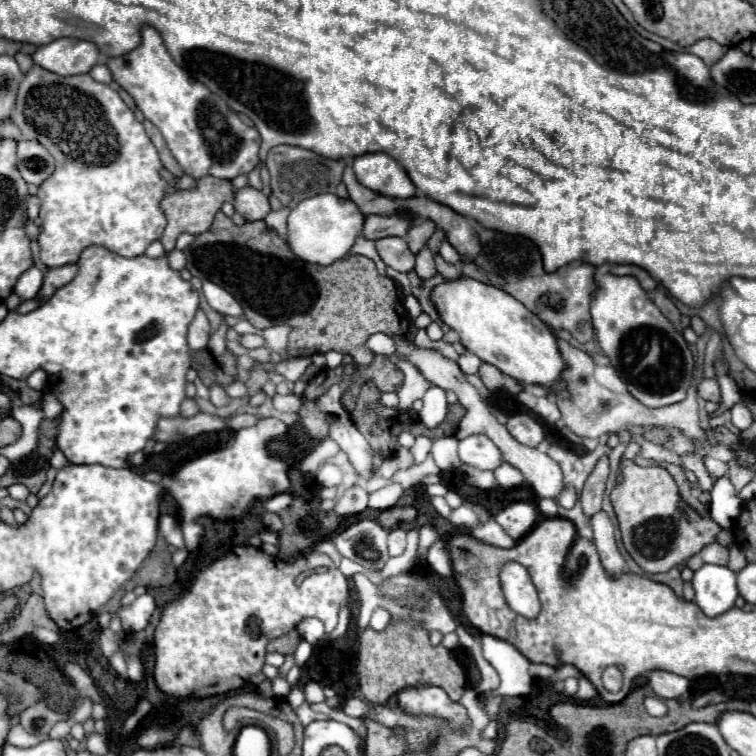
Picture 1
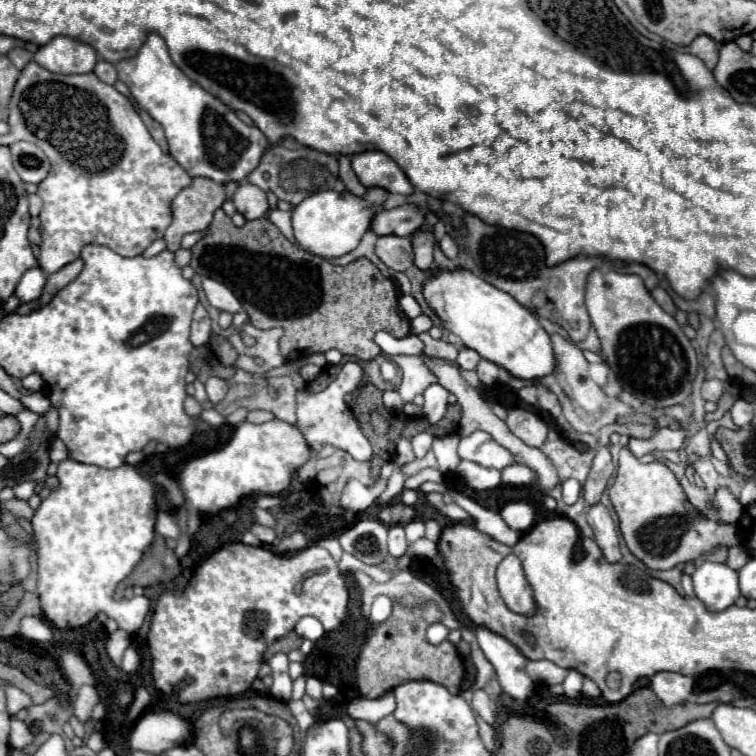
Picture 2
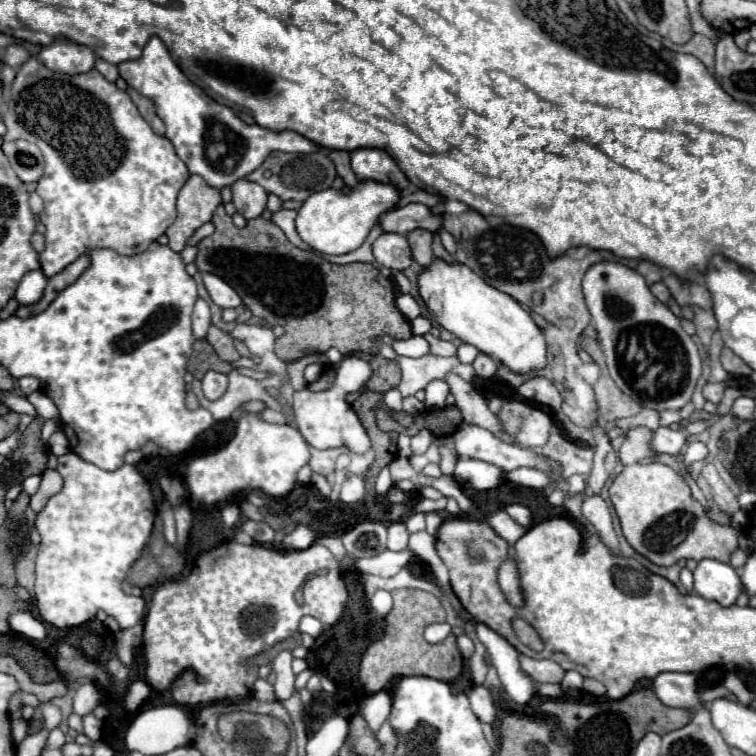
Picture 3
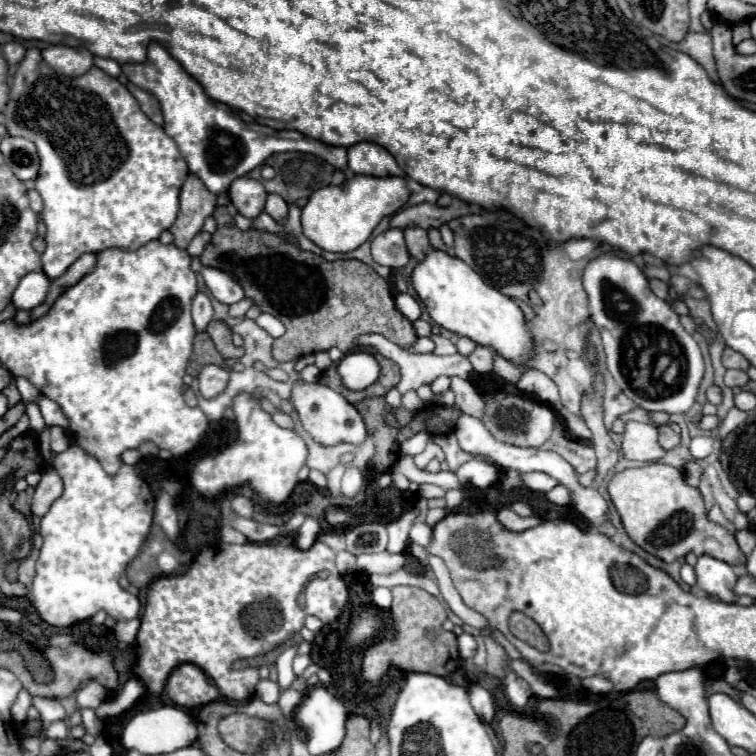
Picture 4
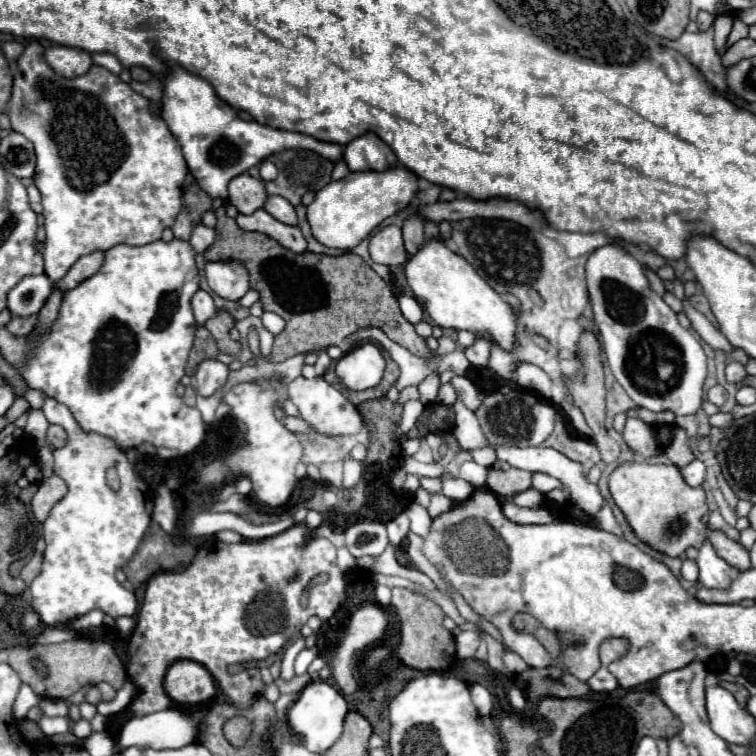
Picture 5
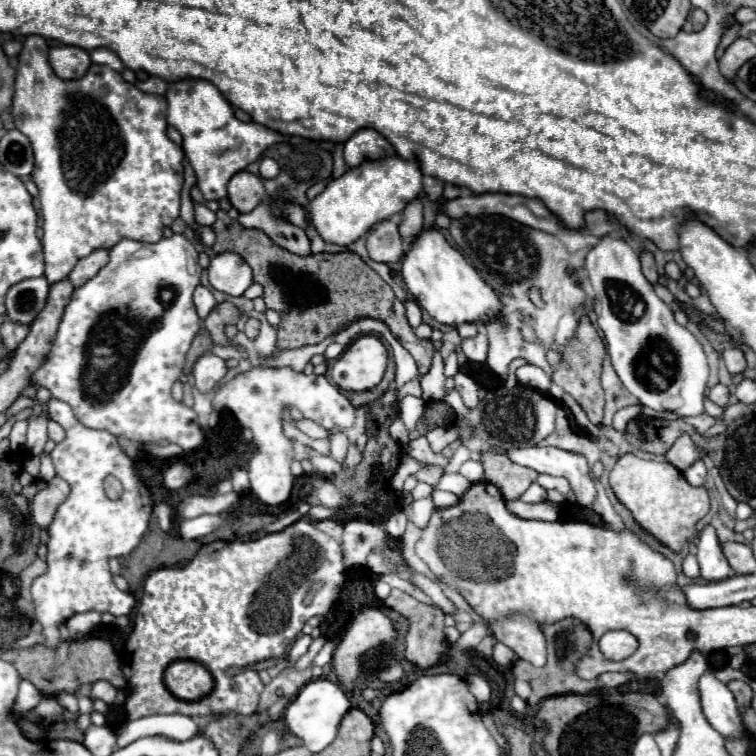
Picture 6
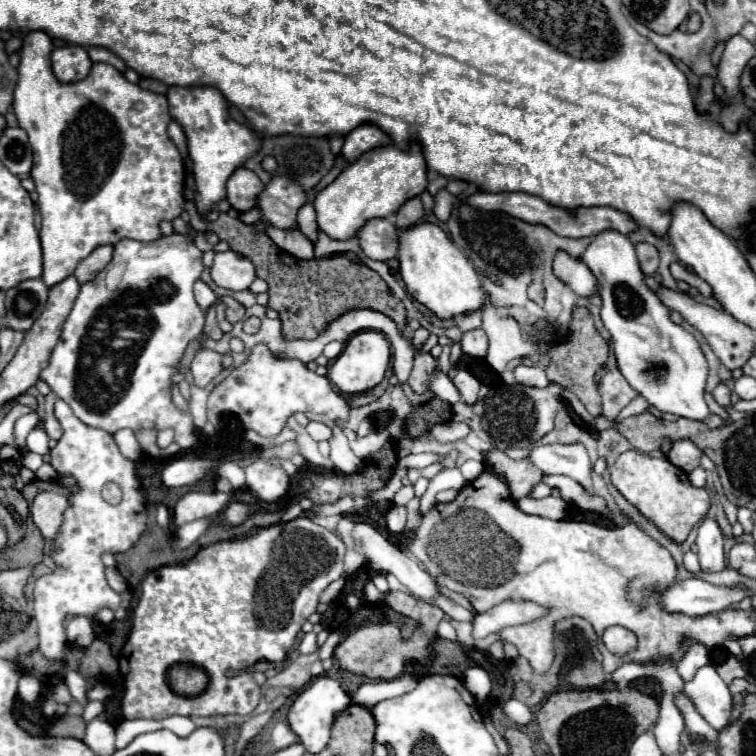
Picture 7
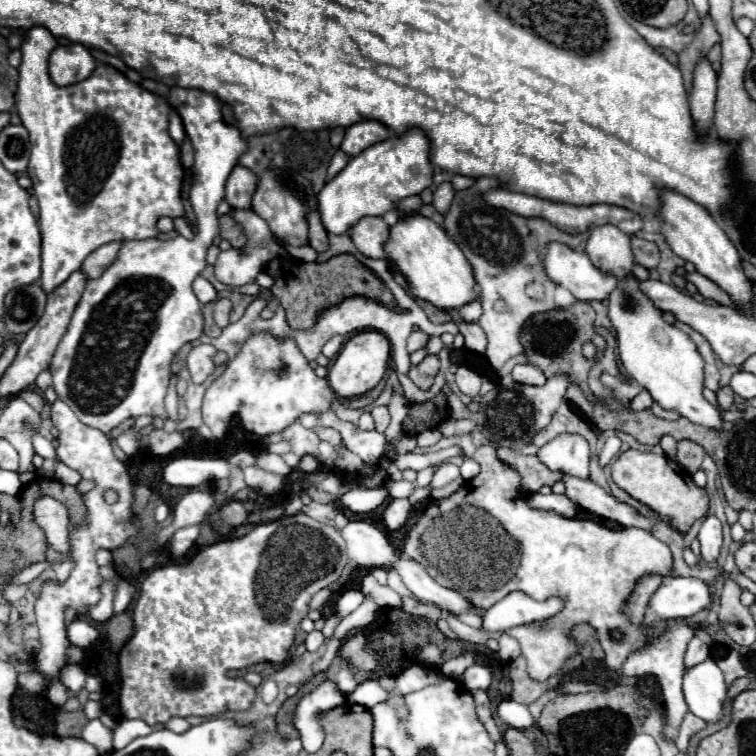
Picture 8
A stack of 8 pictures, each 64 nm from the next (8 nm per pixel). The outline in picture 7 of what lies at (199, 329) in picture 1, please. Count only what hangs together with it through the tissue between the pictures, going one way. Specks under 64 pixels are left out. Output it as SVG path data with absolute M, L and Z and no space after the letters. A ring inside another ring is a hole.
M198 280L196 284L194 284L194 296L196 296L196 302L198 302L198 306L202 308L202 310L208 310L218 298L216 298L216 294L212 292L212 288L208 286L208 284L204 284L202 280Z

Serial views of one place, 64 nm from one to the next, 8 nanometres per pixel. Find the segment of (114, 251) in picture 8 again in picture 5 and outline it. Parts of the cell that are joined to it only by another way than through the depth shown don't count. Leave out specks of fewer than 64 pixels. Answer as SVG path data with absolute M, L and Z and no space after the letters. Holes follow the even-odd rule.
M92 252L92 254L82 256L82 258L70 268L70 272L68 272L60 282L56 282L56 286L62 288L64 292L76 288L80 282L84 282L86 278L94 276L94 274L100 270L102 262L104 262L104 252Z

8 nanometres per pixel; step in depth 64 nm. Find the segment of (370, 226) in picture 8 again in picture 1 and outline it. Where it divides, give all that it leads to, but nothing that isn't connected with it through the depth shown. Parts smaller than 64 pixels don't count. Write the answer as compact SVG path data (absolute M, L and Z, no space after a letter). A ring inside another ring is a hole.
M380 238L376 240L376 250L386 266L398 272L410 272L414 268L414 254L404 238Z

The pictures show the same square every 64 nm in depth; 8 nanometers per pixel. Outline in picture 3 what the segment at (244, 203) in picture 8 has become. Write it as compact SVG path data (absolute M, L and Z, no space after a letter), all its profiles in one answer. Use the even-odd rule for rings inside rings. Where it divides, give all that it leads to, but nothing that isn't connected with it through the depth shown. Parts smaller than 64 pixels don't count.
M242 178L232 184L232 202L246 220L258 218L266 210L266 198L266 190L256 182Z

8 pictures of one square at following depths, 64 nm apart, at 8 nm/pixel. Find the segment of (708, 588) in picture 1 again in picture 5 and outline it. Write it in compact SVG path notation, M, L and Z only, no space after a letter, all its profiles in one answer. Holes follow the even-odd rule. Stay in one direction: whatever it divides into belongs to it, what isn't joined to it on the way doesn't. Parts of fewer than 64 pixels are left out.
M704 540L704 544L698 548L696 564L700 568L698 582L706 588L728 588L734 578L734 568L716 554L710 540Z

